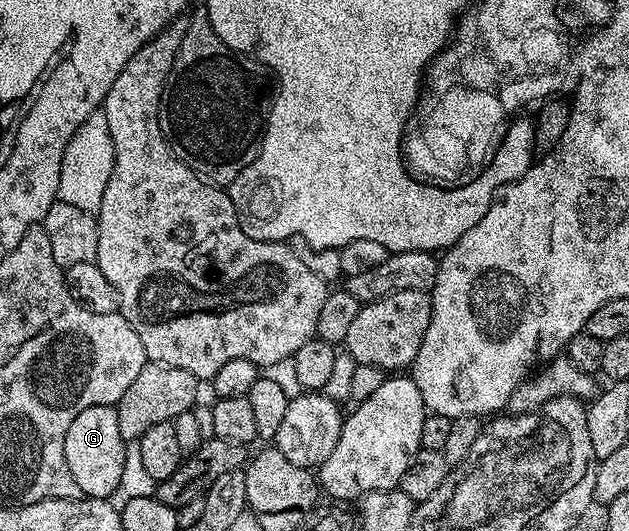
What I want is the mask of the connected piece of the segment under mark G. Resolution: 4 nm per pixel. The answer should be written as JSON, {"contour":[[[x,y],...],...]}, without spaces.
{"contour":[[[114,406],[87,407],[87,411],[79,411],[79,415],[75,415],[71,427],[67,427],[65,454],[67,467],[71,467],[71,475],[75,483],[79,483],[84,496],[104,501],[113,494],[115,487],[119,487],[126,444],[123,435],[119,435],[119,415]]]}

